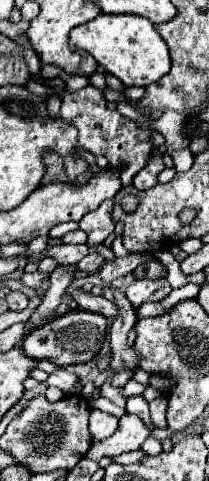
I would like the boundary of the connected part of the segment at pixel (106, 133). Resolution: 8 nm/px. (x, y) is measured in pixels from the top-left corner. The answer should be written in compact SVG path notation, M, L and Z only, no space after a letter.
M87 85L81 91L65 91L61 95L61 117L67 123L73 123L79 129L79 147L93 153L103 155L109 159L109 167L121 167L121 181L123 185L129 185L137 171L141 171L147 163L147 157L153 151L151 133L153 129L139 129L135 121L123 117L119 111L113 111L105 105L105 95L93 87Z

